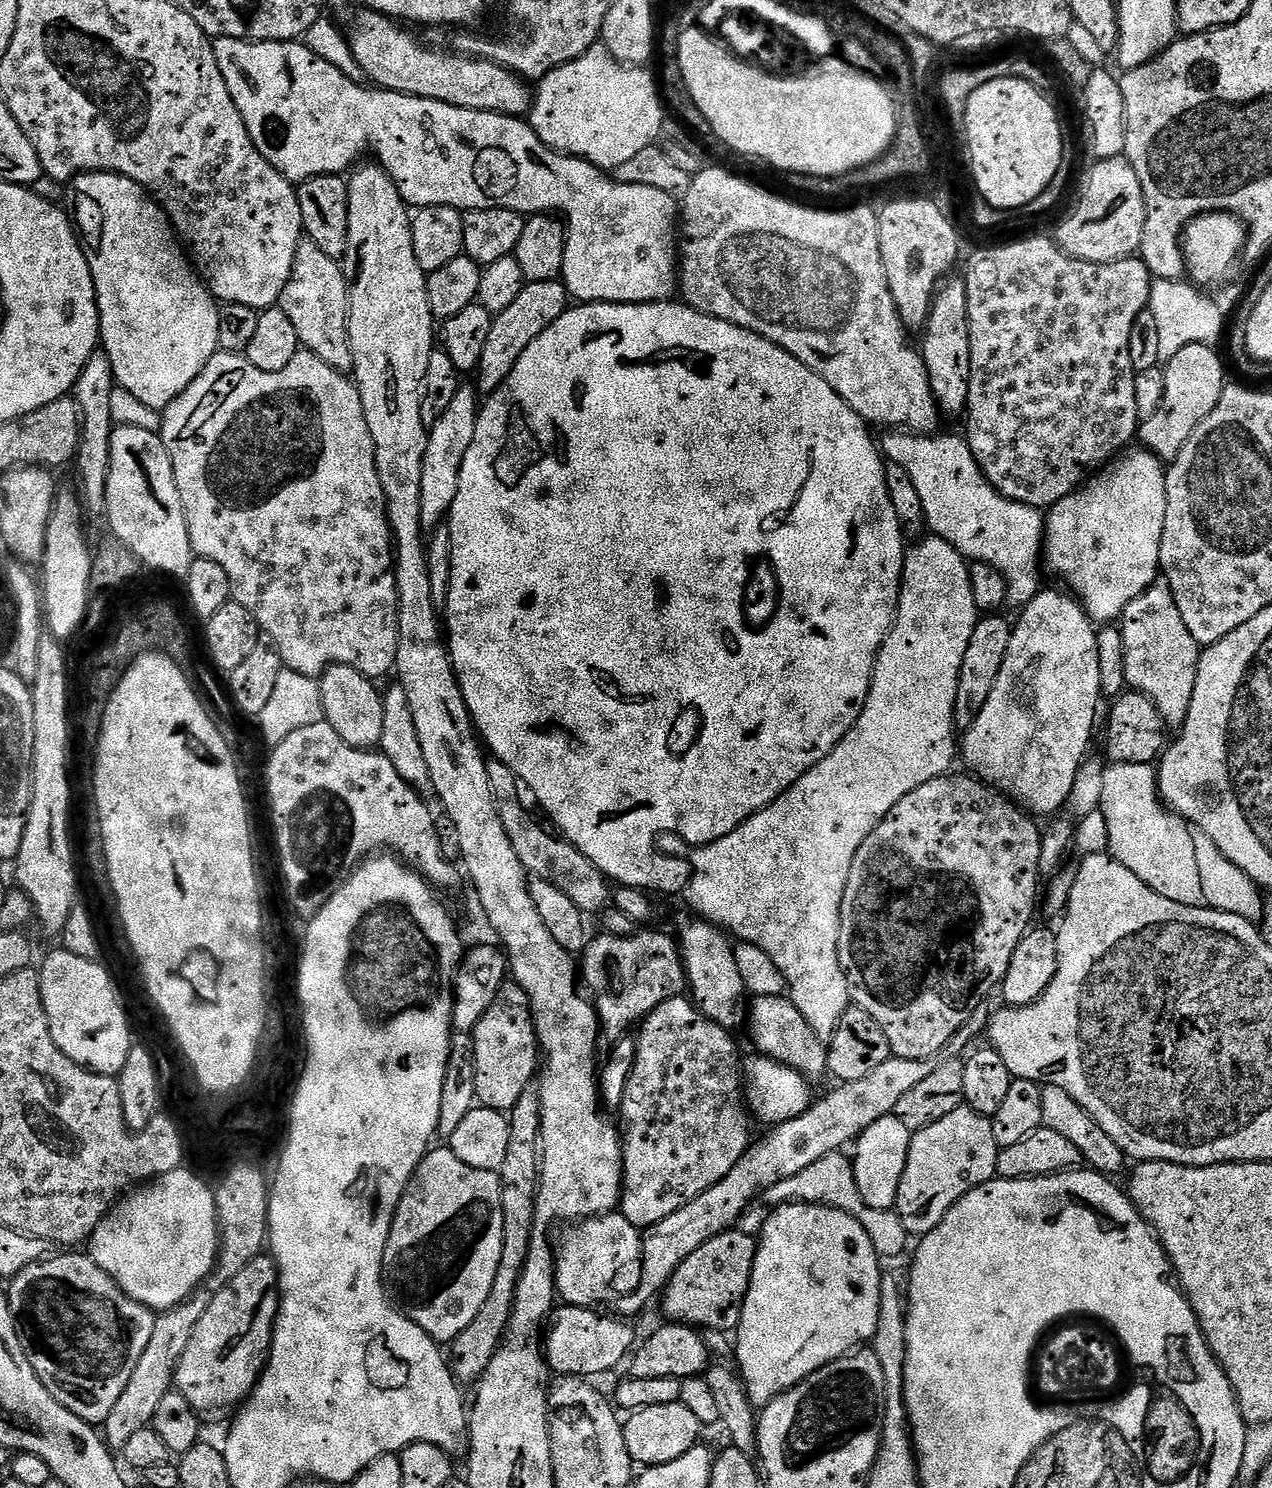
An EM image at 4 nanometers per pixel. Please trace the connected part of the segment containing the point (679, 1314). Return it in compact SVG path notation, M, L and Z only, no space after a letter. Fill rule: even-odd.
M729 1230L718 1234L720 1240L710 1238L690 1254L678 1266L662 1293L664 1312L672 1322L683 1322L697 1329L717 1328L731 1333L740 1326L744 1296L752 1281L752 1271L756 1261L757 1237L747 1236L744 1232Z

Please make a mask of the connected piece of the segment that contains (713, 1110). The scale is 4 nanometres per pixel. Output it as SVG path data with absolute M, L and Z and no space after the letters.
M676 996L673 1000L662 1002L662 1006L658 1006L651 1014L644 1017L639 1032L640 1036L638 1035L636 1040L636 1065L632 1067L632 1074L628 1078L628 1085L624 1091L624 1101L620 1103L618 1109L619 1115L624 1115L624 1128L622 1124L624 1186L620 1193L619 1209L635 1228L647 1230L654 1227L658 1222L662 1222L664 1218L670 1218L670 1214L682 1210L684 1206L701 1196L706 1190L710 1190L713 1186L722 1182L730 1174L730 1170L734 1170L738 1166L738 1162L750 1147L750 1139L748 1140L750 1109L746 1103L742 1079L742 1055L740 1056L735 1042L732 1041L733 1033L722 1025L716 1024L711 1018L704 1016L691 999Z

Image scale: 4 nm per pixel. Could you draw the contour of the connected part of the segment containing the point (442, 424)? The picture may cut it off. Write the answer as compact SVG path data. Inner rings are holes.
M461 386L458 394L454 394L446 414L442 414L442 418L428 433L426 458L422 464L422 526L428 534L445 523L454 506L454 498L458 498L458 478L462 478L462 462L466 462L466 450L470 450L470 442L474 442L474 430L478 426L482 407L477 389L472 388Z

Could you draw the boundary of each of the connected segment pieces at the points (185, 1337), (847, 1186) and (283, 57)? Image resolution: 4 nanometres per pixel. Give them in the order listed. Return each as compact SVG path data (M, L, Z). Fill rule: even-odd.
M189 1298L177 1308L169 1308L167 1312L157 1315L154 1322L154 1334L150 1334L150 1346L138 1358L138 1366L134 1369L134 1378L130 1378L130 1386L122 1390L122 1398L118 1398L118 1406L109 1414L102 1425L102 1435L109 1448L122 1450L130 1438L138 1430L149 1427L158 1414L158 1405L166 1394L173 1391L176 1378L176 1367L194 1338L194 1330L208 1309L208 1300Z
M842 1152L827 1155L814 1166L806 1166L802 1174L798 1174L789 1180L782 1180L770 1189L770 1196L777 1201L777 1205L783 1206L789 1202L799 1202L802 1204L825 1204L828 1208L840 1209L849 1213L866 1230L872 1245L879 1255L888 1260L902 1255L910 1241L910 1235L906 1230L897 1211L878 1211L872 1207L867 1207L861 1200L858 1191L858 1184L854 1177L854 1170L851 1159Z
M219 37L213 43L212 49L218 58L218 70L222 70L222 78L226 78L226 86L234 98L234 106L238 106L238 114L246 122L246 130L250 130L250 138L254 146L287 180L303 182L315 176L339 176L347 173L357 163L356 159L367 148L372 148L375 159L388 177L396 184L400 197L405 204L413 209L429 208L430 206L446 206L459 208L464 212L486 210L487 208L505 208L521 214L559 214L566 221L566 258L562 283L568 290L573 301L586 304L654 304L668 302L678 292L678 200L670 194L662 194L662 190L654 190L648 186L623 184L613 178L605 169L595 168L590 162L579 160L576 156L566 156L547 148L538 138L527 119L519 116L503 116L501 112L479 112L469 108L450 106L441 100L427 100L417 96L404 96L400 92L386 92L375 86L365 86L351 81L336 66L326 62L307 48L304 42L289 42L287 40L239 40L238 38Z

